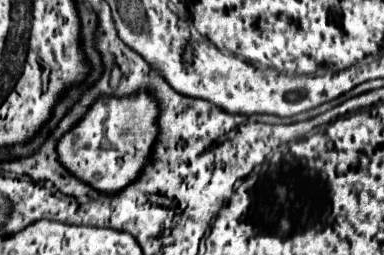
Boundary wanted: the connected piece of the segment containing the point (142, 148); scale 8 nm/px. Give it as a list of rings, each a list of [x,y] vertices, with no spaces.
[[[136,92],[136,96],[128,96],[128,100],[116,100],[116,96],[104,96],[98,98],[86,114],[80,118],[78,124],[74,124],[58,142],[56,152],[60,166],[64,166],[72,176],[76,176],[80,182],[88,184],[100,194],[114,196],[116,192],[124,190],[128,184],[136,182],[142,174],[142,170],[148,166],[152,156],[152,144],[156,142],[156,112],[160,112],[160,104],[148,96],[148,92]]]

